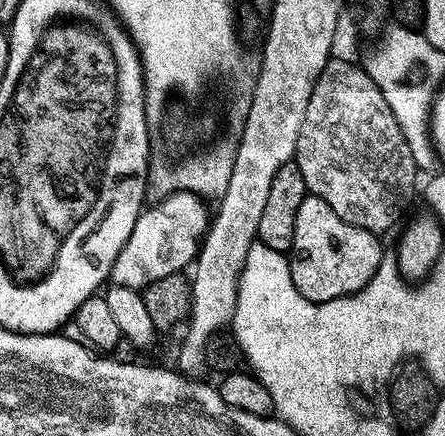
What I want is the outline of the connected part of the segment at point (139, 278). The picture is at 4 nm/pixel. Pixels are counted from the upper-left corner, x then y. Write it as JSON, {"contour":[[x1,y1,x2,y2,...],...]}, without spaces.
{"contour":[[175,190,172,193,172,196,167,196,164,200,157,201,152,208,147,206,140,211,137,222,133,226,125,246,121,246,121,252,117,254,117,258,111,267,109,280,112,285,120,288,142,290,147,285,152,284,154,280,182,273,184,271,183,267,187,263,188,267,196,259,200,241,203,239,209,223,209,211,207,212,206,208,208,205,200,197,192,194,192,192]]}

